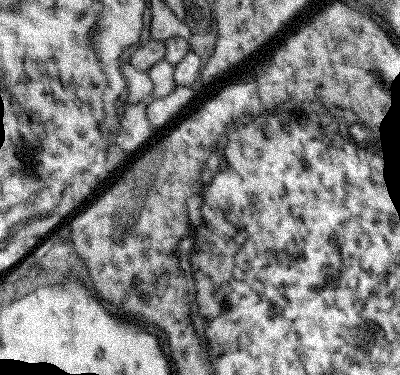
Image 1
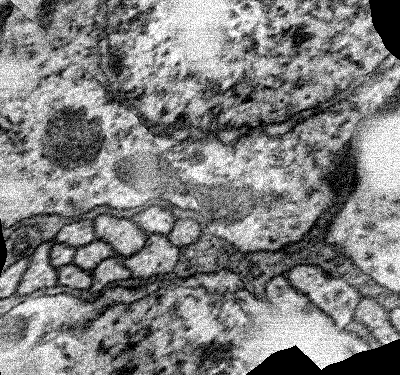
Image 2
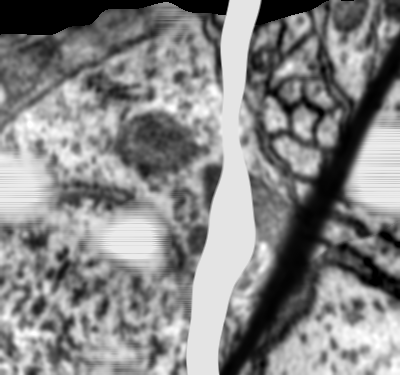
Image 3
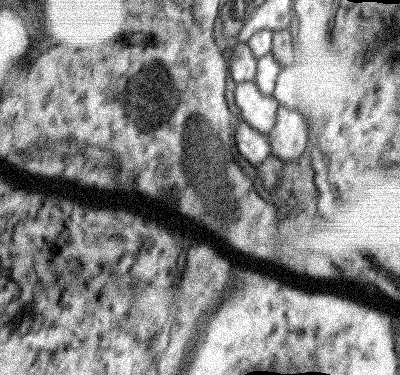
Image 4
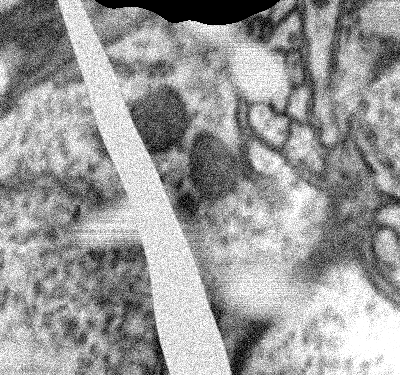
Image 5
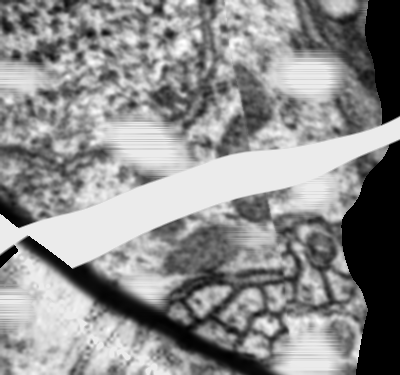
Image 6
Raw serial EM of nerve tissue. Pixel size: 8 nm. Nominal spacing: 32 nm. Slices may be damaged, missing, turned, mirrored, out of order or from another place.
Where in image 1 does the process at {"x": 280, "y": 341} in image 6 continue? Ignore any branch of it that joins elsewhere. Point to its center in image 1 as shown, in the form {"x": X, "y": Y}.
{"x": 153, "y": 53}

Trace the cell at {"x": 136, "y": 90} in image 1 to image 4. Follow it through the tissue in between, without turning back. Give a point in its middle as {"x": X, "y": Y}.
{"x": 285, "y": 89}

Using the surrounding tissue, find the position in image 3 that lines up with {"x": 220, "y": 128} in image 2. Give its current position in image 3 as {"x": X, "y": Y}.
{"x": 179, "y": 273}

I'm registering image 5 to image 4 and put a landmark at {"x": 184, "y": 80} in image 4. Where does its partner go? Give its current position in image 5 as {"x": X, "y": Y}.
{"x": 196, "y": 104}

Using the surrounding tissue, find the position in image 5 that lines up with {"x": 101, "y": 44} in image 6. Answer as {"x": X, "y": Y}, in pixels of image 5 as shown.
{"x": 30, "y": 300}

